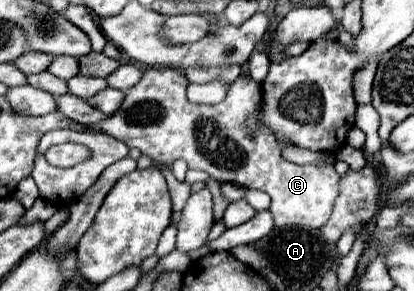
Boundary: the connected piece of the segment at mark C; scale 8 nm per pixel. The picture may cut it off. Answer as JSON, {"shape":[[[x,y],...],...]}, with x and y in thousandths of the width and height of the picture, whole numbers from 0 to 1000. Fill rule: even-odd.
{"shape":[[[362,230],[362,237],[353,237],[353,244],[343,251],[343,271],[338,271],[324,299],[314,299],[314,313],[304,313],[304,333],[300,333],[300,347],[295,347],[295,368],[290,368],[280,388],[271,388],[261,409],[251,409],[251,416],[246,416],[246,450],[251,450],[251,457],[261,457],[261,464],[271,464],[271,471],[280,471],[280,478],[285,478],[285,485],[295,485],[295,491],[304,491],[309,505],[329,505],[329,512],[338,512],[348,533],[367,540],[367,553],[372,553],[372,560],[386,560],[386,567],[415,567],[425,546],[444,546],[444,553],[454,560],[454,574],[459,574],[459,581],[498,588],[498,595],[502,595],[502,601],[512,601],[512,615],[522,615],[522,622],[580,629],[585,643],[599,643],[599,649],[633,649],[633,656],[643,656],[643,663],[657,677],[652,725],[657,725],[657,739],[662,739],[662,766],[667,780],[703,773],[720,773],[744,787],[771,787],[778,780],[778,773],[792,759],[797,732],[802,732],[807,684],[816,677],[816,615],[821,615],[821,601],[812,595],[807,567],[802,567],[802,560],[792,560],[792,553],[783,553],[783,560],[763,560],[763,567],[715,567],[715,560],[691,553],[691,546],[676,533],[676,512],[671,512],[671,491],[667,491],[662,457],[657,457],[643,430],[633,430],[628,443],[604,443],[604,436],[599,436],[599,402],[604,402],[604,395],[618,395],[618,381],[628,388],[628,347],[633,347],[628,292],[623,292],[618,278],[609,278],[599,258],[580,258],[580,265],[575,265],[575,292],[560,292],[560,299],[556,299],[556,313],[551,313],[551,326],[546,326],[546,340],[541,340],[541,347],[531,347],[531,354],[522,354],[522,361],[478,361],[478,354],[454,347],[454,333],[449,333],[449,292],[454,292],[454,271],[449,271],[449,258],[444,258],[435,237],[420,237],[420,230]],[[527,560],[536,560],[536,567],[541,567],[541,560],[551,560],[551,595],[541,588],[541,574],[536,574],[536,588],[527,588],[527,581],[531,581],[531,574],[527,574]]]}

